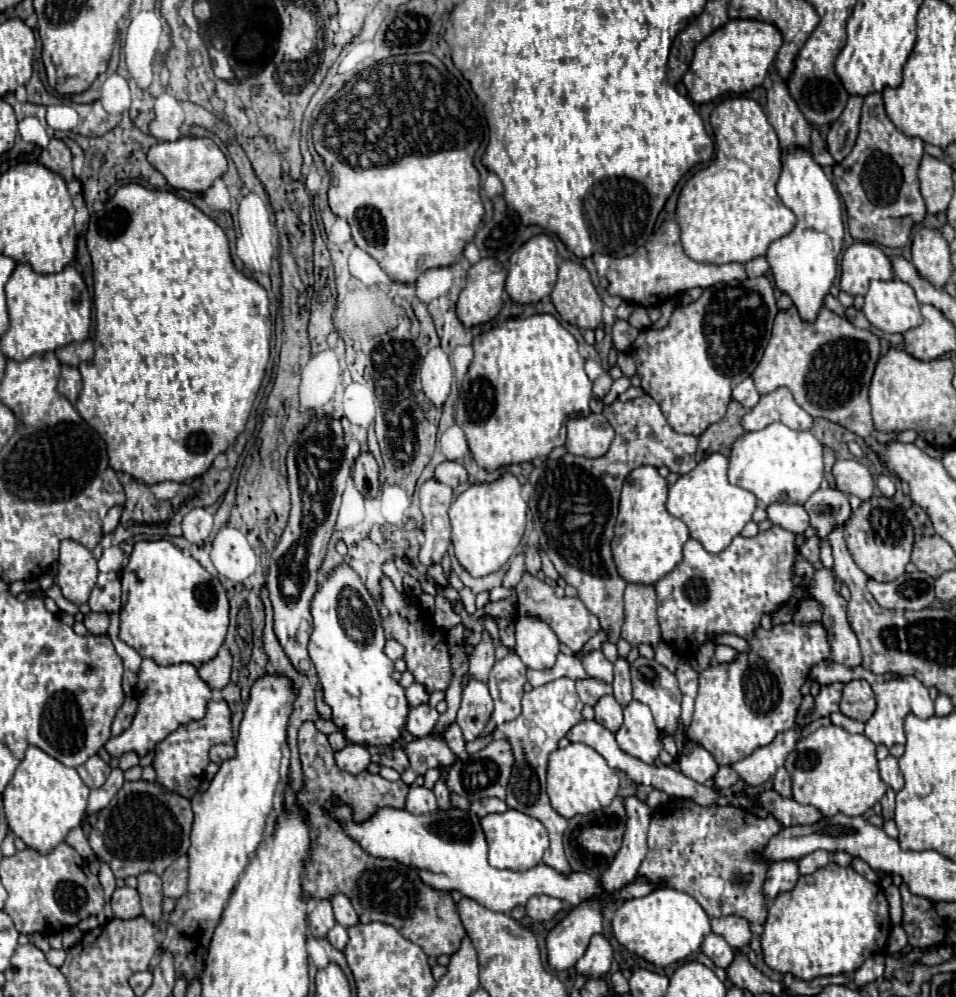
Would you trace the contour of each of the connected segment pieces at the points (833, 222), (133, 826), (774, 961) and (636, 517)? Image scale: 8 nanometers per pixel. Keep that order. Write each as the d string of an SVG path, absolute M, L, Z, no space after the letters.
M791 147L783 153L777 193L797 215L797 225L789 235L773 241L765 257L771 265L775 285L793 299L801 319L815 321L823 307L823 297L837 277L837 255L843 245L842 200L823 169L811 157L811 151L805 147Z
M125 781L111 803L99 811L97 823L89 833L89 845L95 855L111 867L115 877L125 879L145 871L163 875L177 857L187 853L191 825L193 811L189 799L165 791L157 781Z
M829 863L813 875L799 877L797 885L791 891L777 895L777 899L769 907L769 917L761 935L761 947L765 963L771 969L779 973L791 973L793 977L803 981L811 981L823 975L843 975L857 971L869 955L881 953L885 949L889 931L889 903L883 889L877 883L867 881L853 867Z
M641 465L627 475L621 491L615 537L611 541L617 571L627 583L655 585L683 559L681 551L689 539L689 529L681 519L667 511L665 501L667 479L661 477L653 465Z

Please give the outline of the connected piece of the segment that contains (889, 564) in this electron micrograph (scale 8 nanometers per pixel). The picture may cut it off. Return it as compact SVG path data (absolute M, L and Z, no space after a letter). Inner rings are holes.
M873 497L863 501L861 507L851 515L847 529L847 549L853 555L857 567L875 581L895 581L905 573L913 549L913 527L907 521L903 509L887 497Z

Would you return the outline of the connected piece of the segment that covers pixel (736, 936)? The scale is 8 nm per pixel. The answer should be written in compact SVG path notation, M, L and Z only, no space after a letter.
M721 917L721 919L713 919L711 921L713 931L723 935L725 941L733 947L733 949L743 949L749 945L751 941L751 929L749 929L749 921L743 917Z

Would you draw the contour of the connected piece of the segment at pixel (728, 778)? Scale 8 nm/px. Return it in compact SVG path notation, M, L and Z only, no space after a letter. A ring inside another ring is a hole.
M719 767L717 775L713 779L713 783L717 787L733 787L737 781L739 781L739 775L731 767Z

